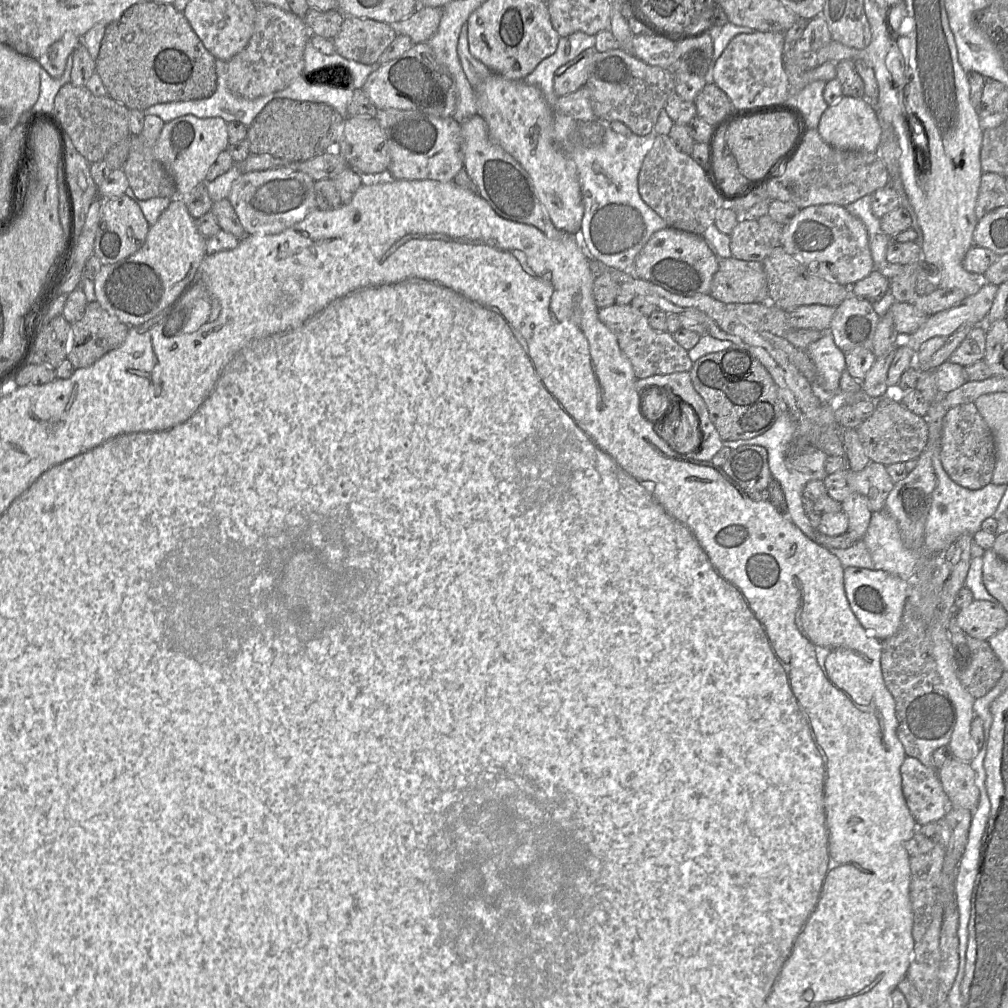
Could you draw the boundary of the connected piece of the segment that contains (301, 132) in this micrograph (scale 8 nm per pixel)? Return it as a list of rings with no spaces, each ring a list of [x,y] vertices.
[[[275,99],[268,103],[248,127],[250,155],[269,154],[301,163],[334,150],[344,118],[333,106],[322,102]]]

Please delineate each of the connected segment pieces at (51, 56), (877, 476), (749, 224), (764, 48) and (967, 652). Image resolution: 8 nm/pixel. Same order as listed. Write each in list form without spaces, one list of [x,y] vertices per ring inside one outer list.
[[[71,32],[65,33],[61,39],[54,42],[46,53],[38,59],[40,66],[51,77],[60,79],[65,71],[69,57],[81,43],[81,38]]]
[[[871,461],[863,470],[858,472],[847,469],[830,473],[824,478],[823,484],[826,493],[835,501],[842,503],[851,494],[860,494],[866,498],[871,512],[878,512],[884,510],[887,497],[895,483],[888,475],[885,465]]]
[[[768,216],[743,220],[730,234],[732,257],[747,262],[762,262],[773,249],[781,246],[784,225]]]
[[[755,31],[738,34],[715,61],[713,83],[741,112],[774,108],[790,102],[789,80],[783,64],[784,34]]]
[[[953,615],[947,628],[953,650],[953,667],[964,689],[975,699],[985,696],[1004,672],[988,641],[965,633]]]

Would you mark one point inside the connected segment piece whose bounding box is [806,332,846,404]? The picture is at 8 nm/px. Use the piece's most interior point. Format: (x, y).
(829, 360)

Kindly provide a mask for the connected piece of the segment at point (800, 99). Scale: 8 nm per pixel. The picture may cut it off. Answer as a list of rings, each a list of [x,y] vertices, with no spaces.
[[[814,81],[804,87],[796,96],[796,106],[803,113],[808,129],[817,129],[823,113],[828,105],[824,100],[823,91],[826,82]]]

